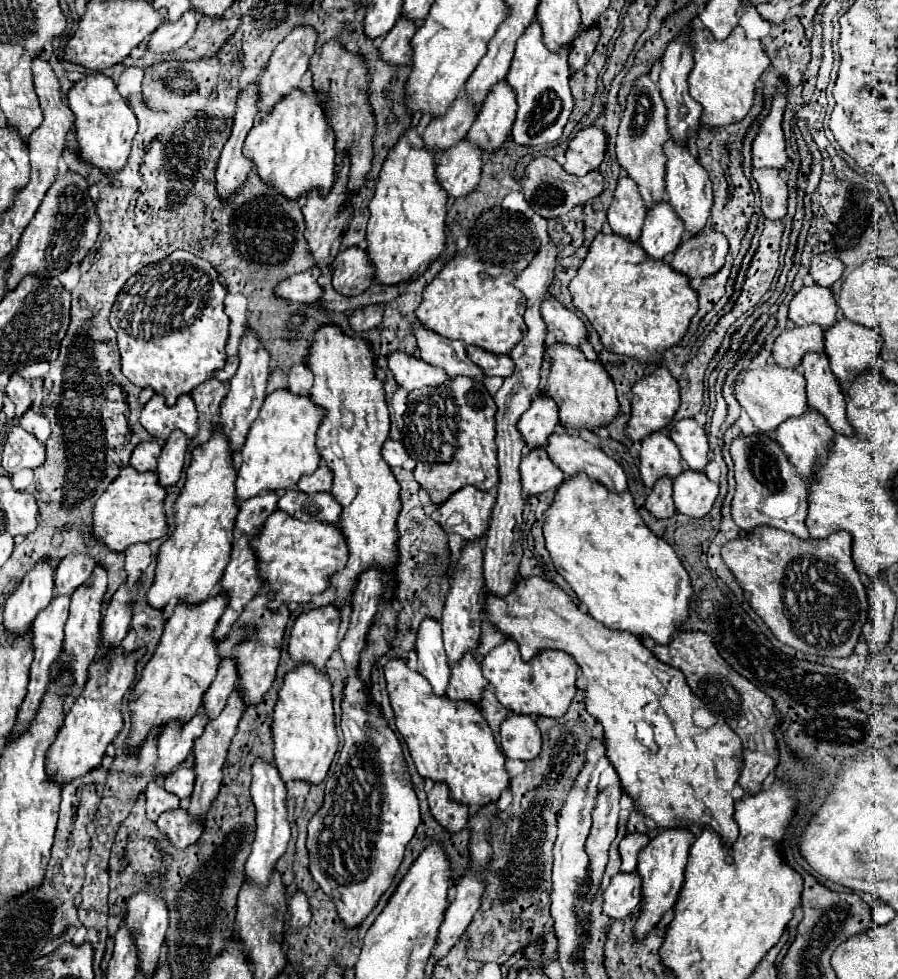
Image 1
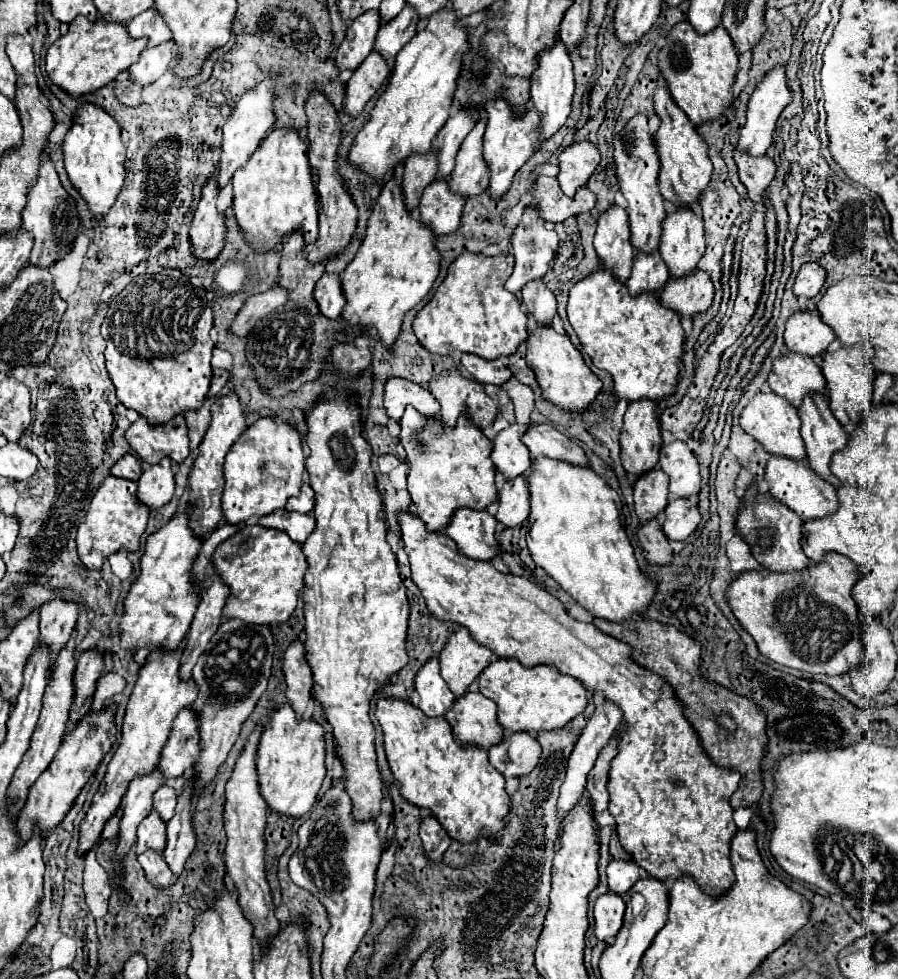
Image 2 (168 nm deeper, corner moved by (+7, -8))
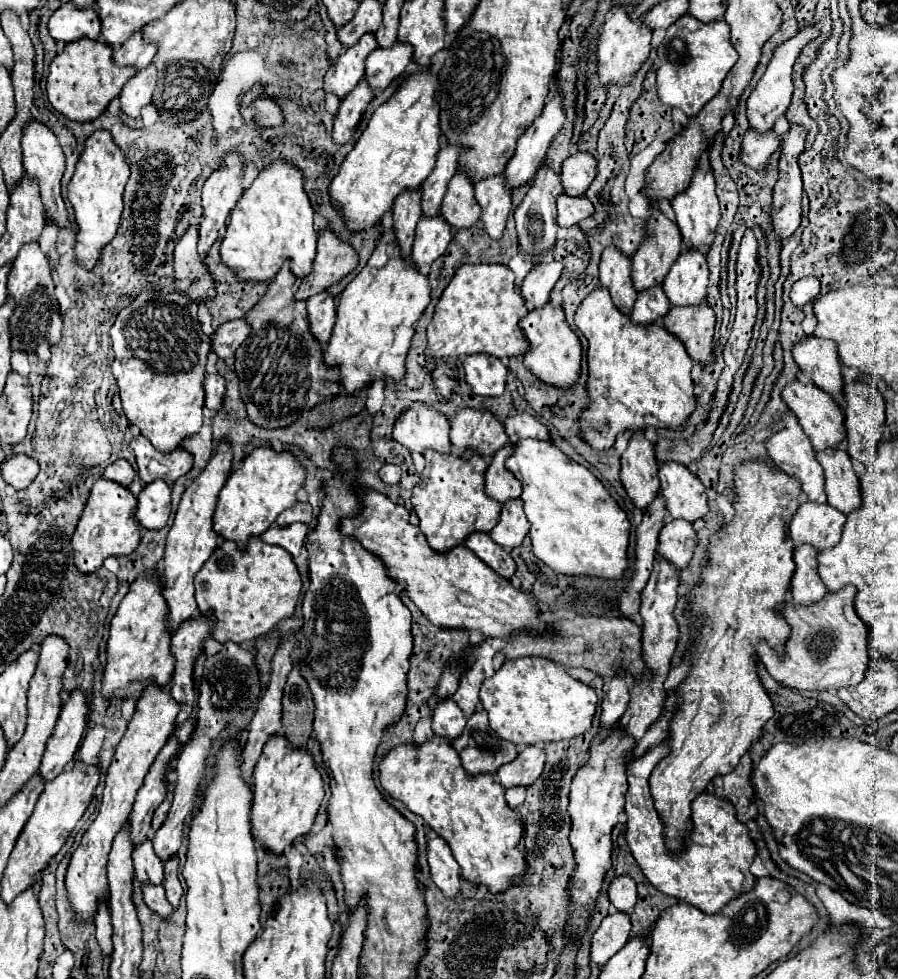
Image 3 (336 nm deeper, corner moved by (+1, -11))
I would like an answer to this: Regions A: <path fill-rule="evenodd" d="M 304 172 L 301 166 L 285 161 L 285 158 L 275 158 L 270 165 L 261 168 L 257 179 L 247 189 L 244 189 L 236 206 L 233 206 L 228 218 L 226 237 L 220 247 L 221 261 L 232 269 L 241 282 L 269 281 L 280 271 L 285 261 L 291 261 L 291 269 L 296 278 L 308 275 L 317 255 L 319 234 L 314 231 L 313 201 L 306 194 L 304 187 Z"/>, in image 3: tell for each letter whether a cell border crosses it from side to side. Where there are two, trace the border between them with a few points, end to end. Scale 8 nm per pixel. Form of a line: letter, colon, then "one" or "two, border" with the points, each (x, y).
A: one

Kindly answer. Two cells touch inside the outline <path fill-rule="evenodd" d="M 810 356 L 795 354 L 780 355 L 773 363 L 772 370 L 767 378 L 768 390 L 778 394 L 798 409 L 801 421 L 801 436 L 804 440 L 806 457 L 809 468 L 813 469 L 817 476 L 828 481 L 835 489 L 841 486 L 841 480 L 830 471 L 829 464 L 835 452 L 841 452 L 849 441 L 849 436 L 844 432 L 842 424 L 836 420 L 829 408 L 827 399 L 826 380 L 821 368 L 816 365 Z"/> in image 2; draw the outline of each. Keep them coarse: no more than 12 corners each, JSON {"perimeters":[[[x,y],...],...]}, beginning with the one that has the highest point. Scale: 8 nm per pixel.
{"perimeters":[[[780,355],[768,390],[799,409],[806,395],[827,395],[810,356]],[[806,395],[798,409],[809,468],[835,489],[835,452],[849,441],[827,395]]]}

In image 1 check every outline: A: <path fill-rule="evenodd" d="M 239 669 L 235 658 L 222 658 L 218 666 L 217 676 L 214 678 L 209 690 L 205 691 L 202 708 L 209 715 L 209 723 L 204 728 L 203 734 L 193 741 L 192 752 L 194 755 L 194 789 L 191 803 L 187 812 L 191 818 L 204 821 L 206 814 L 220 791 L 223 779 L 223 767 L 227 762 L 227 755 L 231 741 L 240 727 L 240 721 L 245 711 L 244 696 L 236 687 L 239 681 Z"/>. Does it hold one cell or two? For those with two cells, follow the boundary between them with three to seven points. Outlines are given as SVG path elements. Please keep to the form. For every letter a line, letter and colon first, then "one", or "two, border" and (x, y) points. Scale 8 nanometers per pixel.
A: two, border (236, 687), (226, 699), (222, 710), (210, 720)

